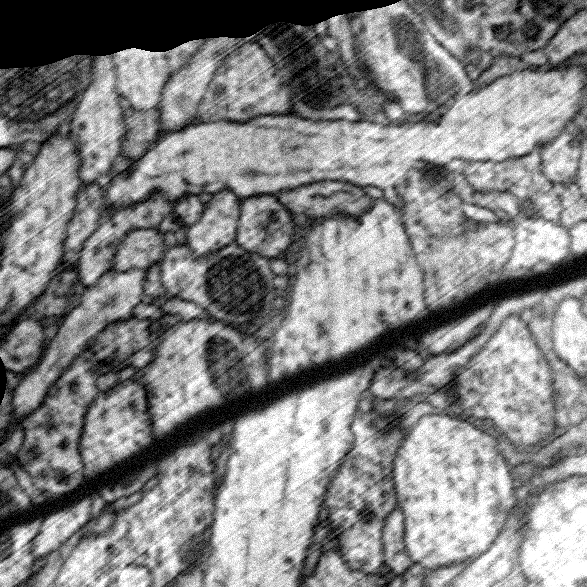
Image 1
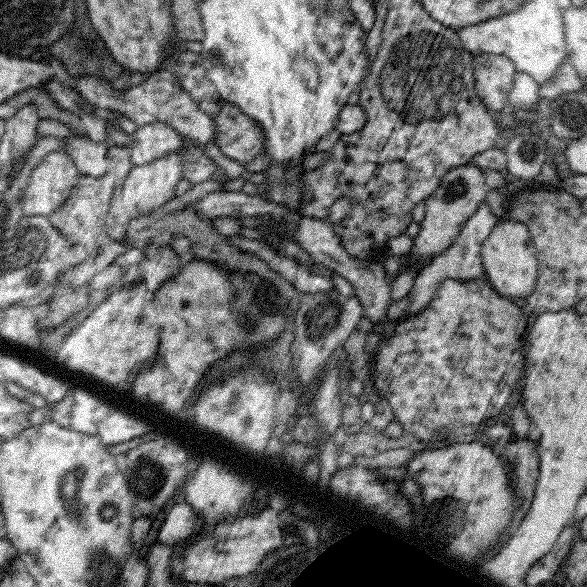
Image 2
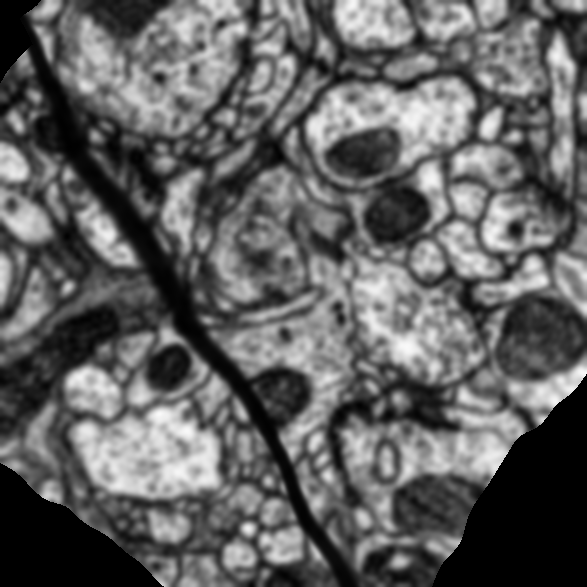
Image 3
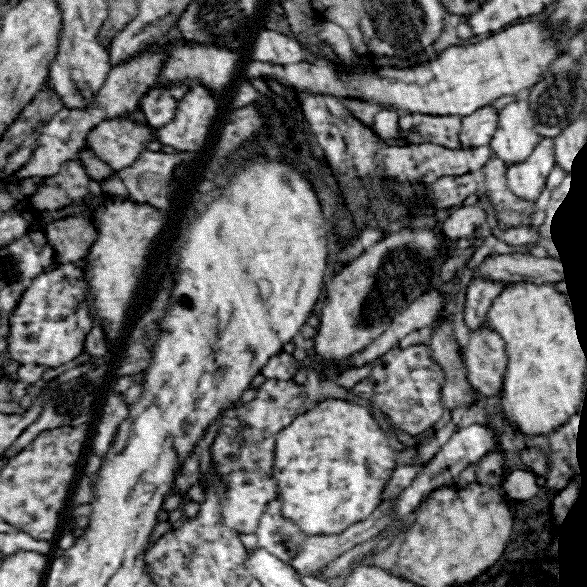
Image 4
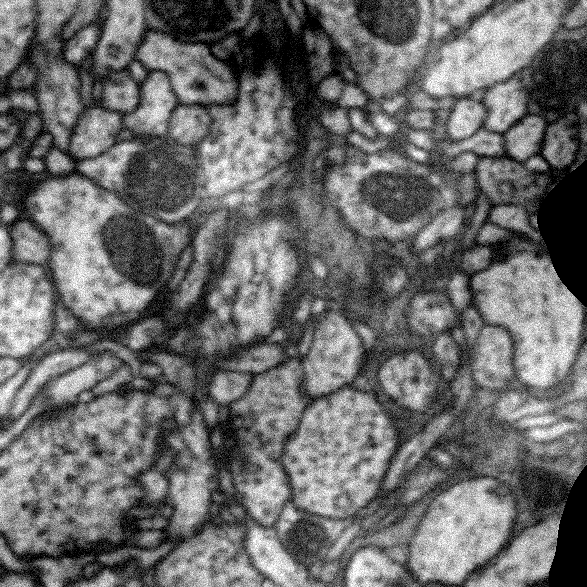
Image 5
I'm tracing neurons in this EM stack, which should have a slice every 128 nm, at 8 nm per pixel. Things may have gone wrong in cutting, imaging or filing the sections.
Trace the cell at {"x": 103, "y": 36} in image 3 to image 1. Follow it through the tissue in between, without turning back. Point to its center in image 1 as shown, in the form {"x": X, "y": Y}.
{"x": 165, "y": 522}

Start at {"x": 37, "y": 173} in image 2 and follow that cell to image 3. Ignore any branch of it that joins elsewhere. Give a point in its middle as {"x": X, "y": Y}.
{"x": 468, "y": 198}

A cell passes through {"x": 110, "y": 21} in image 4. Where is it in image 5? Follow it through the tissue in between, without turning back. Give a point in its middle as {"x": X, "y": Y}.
{"x": 90, "y": 6}

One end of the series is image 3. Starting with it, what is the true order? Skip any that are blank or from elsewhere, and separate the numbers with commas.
3, 5, 4, 1, 2

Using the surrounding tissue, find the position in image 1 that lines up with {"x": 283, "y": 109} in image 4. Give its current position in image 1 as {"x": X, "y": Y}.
{"x": 353, "y": 203}

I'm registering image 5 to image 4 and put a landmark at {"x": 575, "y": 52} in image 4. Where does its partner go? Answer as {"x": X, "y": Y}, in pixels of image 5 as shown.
{"x": 558, "y": 30}

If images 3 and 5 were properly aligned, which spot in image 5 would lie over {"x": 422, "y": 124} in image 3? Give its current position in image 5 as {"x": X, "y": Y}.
{"x": 72, "y": 210}

